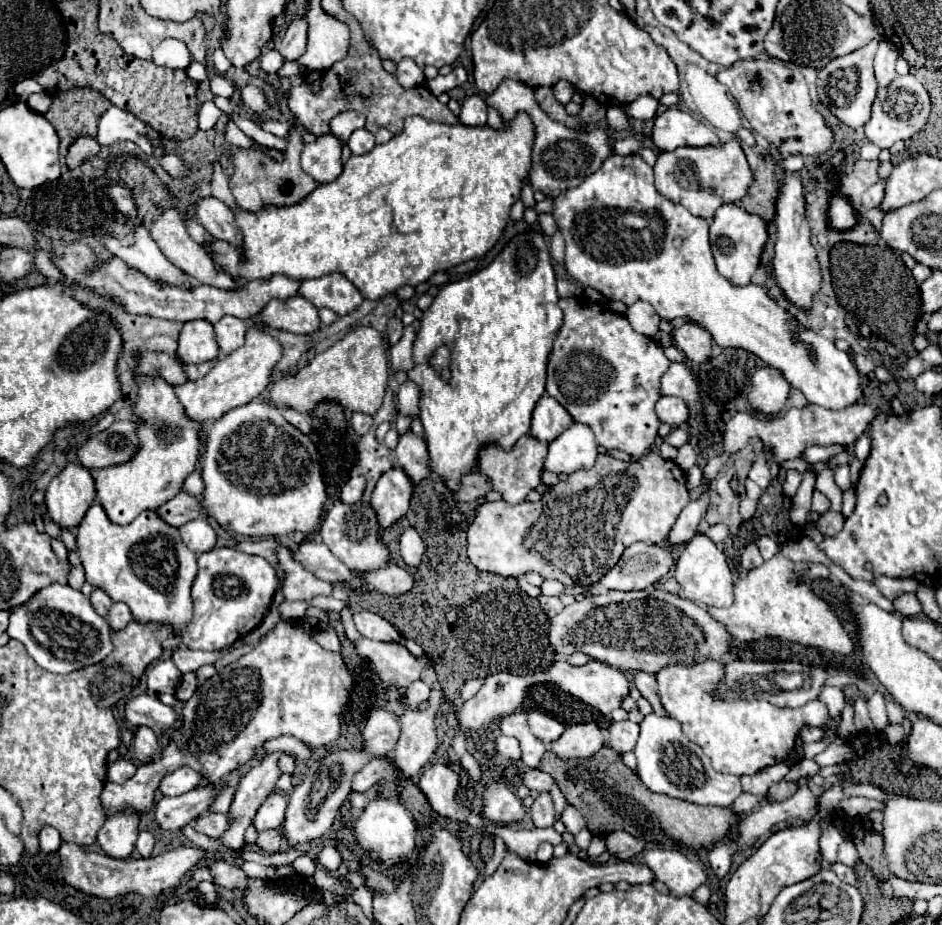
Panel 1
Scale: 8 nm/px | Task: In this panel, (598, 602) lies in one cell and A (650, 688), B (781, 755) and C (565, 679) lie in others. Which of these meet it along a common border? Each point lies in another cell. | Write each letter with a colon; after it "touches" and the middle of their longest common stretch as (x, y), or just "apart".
A: touches (642, 671)
B: touches (686, 664)
C: touches (610, 665)

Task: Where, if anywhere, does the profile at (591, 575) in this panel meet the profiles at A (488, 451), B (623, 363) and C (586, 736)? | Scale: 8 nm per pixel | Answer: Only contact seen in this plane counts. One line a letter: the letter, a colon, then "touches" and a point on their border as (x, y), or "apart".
A: touches (512, 504)
B: touches (645, 453)
C: apart

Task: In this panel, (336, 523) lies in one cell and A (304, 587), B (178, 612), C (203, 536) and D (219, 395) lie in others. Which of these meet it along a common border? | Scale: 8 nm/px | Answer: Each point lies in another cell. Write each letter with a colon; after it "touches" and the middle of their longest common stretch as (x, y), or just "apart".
A: apart
B: apart
C: apart
D: apart

